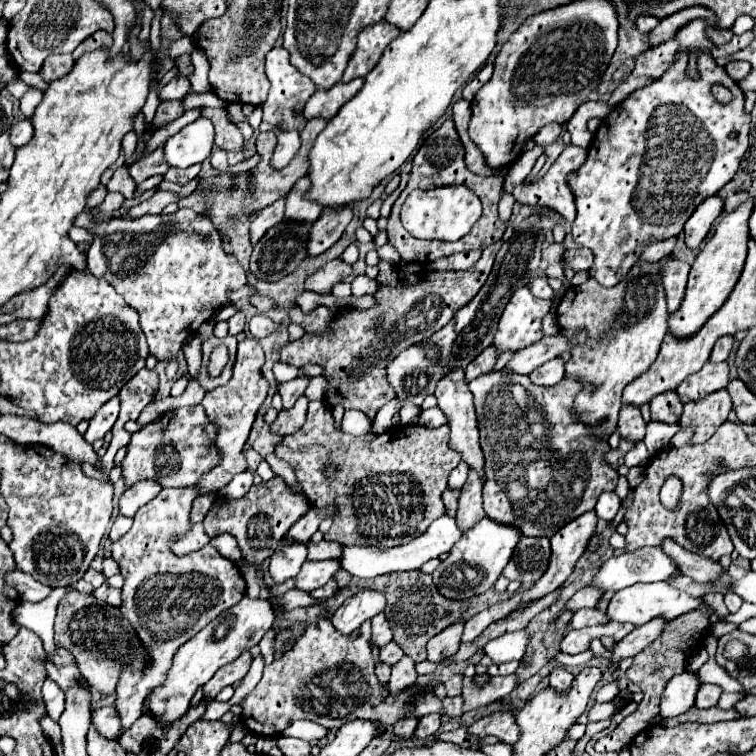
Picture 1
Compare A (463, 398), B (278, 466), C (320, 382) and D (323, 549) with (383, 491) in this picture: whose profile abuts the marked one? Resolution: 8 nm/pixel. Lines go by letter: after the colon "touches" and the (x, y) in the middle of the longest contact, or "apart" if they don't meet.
A: touches (450, 445)
B: touches (292, 470)
C: touches (317, 400)
D: touches (335, 540)

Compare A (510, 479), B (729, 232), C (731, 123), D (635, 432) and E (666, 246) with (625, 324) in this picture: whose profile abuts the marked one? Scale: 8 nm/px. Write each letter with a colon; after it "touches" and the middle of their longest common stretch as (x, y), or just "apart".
A: touches (575, 407)
B: touches (667, 323)
C: touches (602, 284)
D: touches (618, 415)
E: touches (655, 260)

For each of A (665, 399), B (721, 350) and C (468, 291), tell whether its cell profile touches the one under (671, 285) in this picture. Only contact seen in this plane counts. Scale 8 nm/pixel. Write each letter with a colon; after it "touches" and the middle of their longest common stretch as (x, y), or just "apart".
A: apart
B: apart
C: apart

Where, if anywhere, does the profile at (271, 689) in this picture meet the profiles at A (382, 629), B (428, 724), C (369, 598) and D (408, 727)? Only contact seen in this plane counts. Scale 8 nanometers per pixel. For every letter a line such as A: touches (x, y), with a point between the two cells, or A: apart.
A: touches (371, 631)
B: touches (428, 713)
C: touches (349, 632)
D: touches (405, 715)

